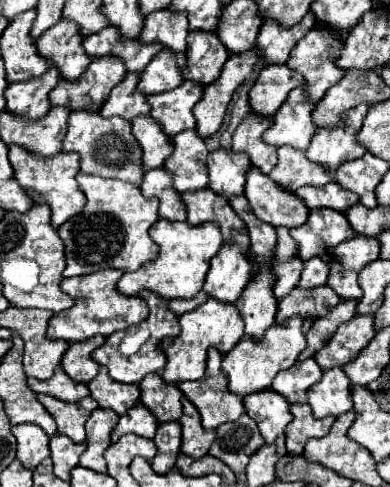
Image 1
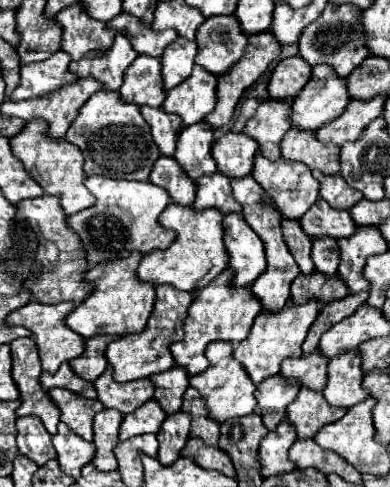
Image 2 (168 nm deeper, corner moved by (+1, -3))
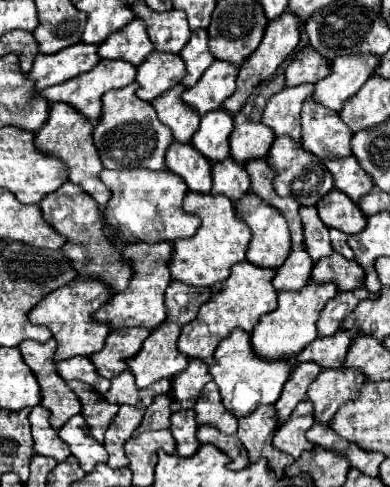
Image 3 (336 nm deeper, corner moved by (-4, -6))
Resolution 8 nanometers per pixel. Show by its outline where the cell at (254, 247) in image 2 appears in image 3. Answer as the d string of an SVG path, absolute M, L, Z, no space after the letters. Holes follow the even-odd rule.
M247 192L247 196L239 200L239 204L235 204L235 214L239 220L243 220L251 228L251 234L253 234L247 248L247 260L261 268L279 268L285 262L289 254L289 246L291 246L285 218L277 210L273 210L269 204L263 204L263 200L255 198L251 192Z

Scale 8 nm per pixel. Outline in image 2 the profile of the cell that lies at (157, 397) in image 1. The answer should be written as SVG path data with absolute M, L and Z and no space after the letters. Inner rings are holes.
M172 367L164 373L152 375L150 377L156 385L156 393L154 399L162 405L162 409L166 411L166 415L178 413L180 405L182 405L182 395L188 389L188 373L182 367Z

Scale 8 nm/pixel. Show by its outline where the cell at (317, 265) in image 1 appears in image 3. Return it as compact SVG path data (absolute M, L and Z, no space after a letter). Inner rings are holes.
M329 230L329 234L331 234L331 248L333 248L335 252L343 254L347 260L353 260L355 254L351 252L351 248L349 248L349 244L347 244L347 234L337 232L337 230Z

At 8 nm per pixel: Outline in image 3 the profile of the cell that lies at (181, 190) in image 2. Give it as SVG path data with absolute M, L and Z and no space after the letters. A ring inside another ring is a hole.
M171 144L165 154L165 166L177 174L189 188L189 192L209 194L211 190L211 164L191 148L191 144Z

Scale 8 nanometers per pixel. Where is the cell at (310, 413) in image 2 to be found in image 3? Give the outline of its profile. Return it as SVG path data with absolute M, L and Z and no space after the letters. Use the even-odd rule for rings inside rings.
M321 370L315 382L307 390L307 400L313 404L315 422L331 424L337 410L355 400L363 386L363 374L351 370Z

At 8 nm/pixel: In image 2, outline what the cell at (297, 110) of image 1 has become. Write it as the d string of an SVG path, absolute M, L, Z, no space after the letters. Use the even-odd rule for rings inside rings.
M316 65L306 87L294 97L290 119L304 131L318 131L322 125L336 119L348 101L346 79L334 77L328 65Z

